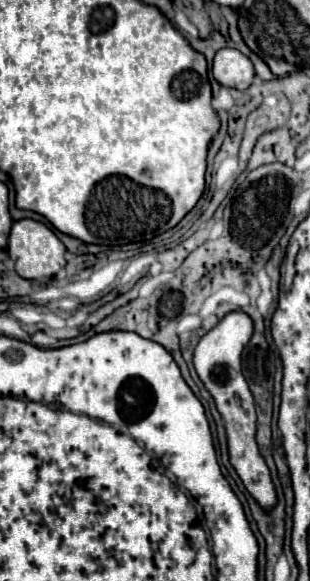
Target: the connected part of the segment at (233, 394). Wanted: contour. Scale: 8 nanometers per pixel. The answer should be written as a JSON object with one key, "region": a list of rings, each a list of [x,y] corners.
{"region":[[[233,310],[229,312],[213,330],[209,330],[197,344],[195,354],[193,354],[193,364],[195,370],[209,390],[209,394],[215,398],[217,410],[221,412],[225,420],[225,430],[227,430],[227,442],[229,442],[229,458],[231,464],[235,466],[239,478],[243,480],[245,488],[249,494],[259,502],[259,506],[265,512],[271,512],[277,504],[277,492],[271,482],[269,468],[265,460],[259,454],[256,434],[256,409],[255,402],[243,374],[241,374],[241,352],[247,346],[247,342],[253,336],[253,320],[249,314],[243,310]]]}

